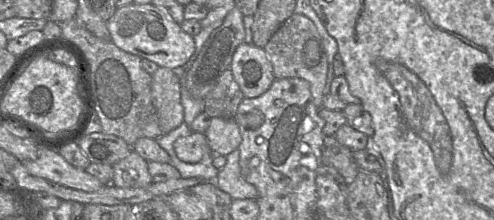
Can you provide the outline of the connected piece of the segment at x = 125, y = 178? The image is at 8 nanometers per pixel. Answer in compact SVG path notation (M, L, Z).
M136 151L115 163L113 185L120 188L141 188L153 182L148 171L148 162Z

